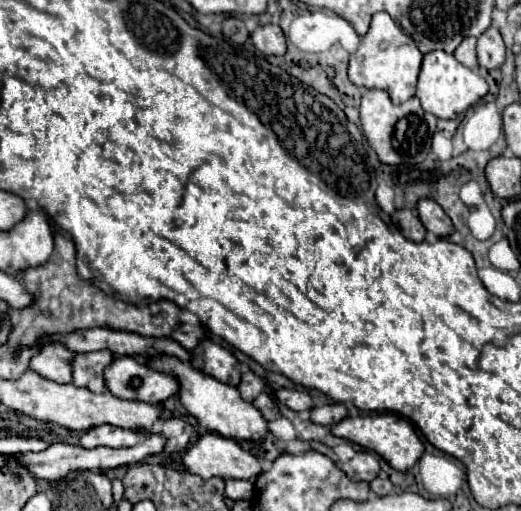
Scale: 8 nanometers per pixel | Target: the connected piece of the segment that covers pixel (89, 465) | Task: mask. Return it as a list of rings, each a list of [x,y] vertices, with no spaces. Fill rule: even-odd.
[[[149,433],[145,437],[143,443],[135,445],[135,447],[127,447],[127,449],[111,449],[111,447],[95,447],[95,449],[85,449],[85,447],[75,447],[75,445],[63,445],[63,443],[53,443],[47,451],[41,453],[19,453],[21,463],[25,463],[25,467],[29,467],[29,471],[39,477],[39,479],[47,479],[47,481],[57,481],[63,479],[69,471],[79,471],[79,469],[89,469],[89,471],[105,471],[105,469],[113,469],[113,467],[121,467],[121,465],[133,465],[143,461],[149,455],[159,455],[165,449],[167,439],[163,435],[153,435]]]

